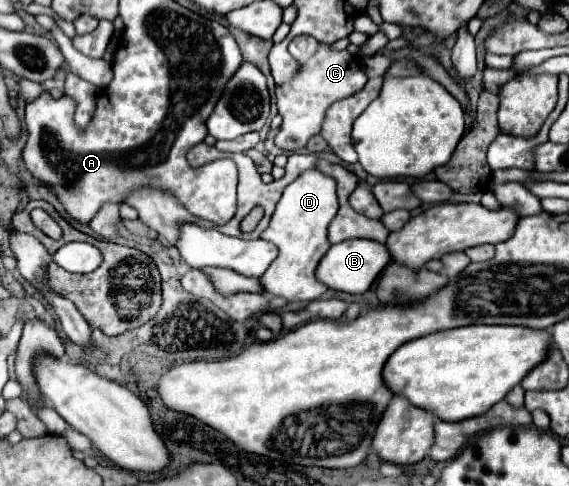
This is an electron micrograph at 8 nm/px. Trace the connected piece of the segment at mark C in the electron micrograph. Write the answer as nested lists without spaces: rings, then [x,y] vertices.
[[[310,35],[292,39],[288,51],[294,59],[298,59],[300,71],[294,75],[292,83],[276,87],[278,113],[282,115],[282,127],[276,135],[276,145],[286,151],[300,151],[306,147],[312,135],[320,133],[326,109],[334,101],[358,93],[368,79],[362,73],[356,57],[352,57],[348,51],[332,51],[328,45],[318,43]]]

